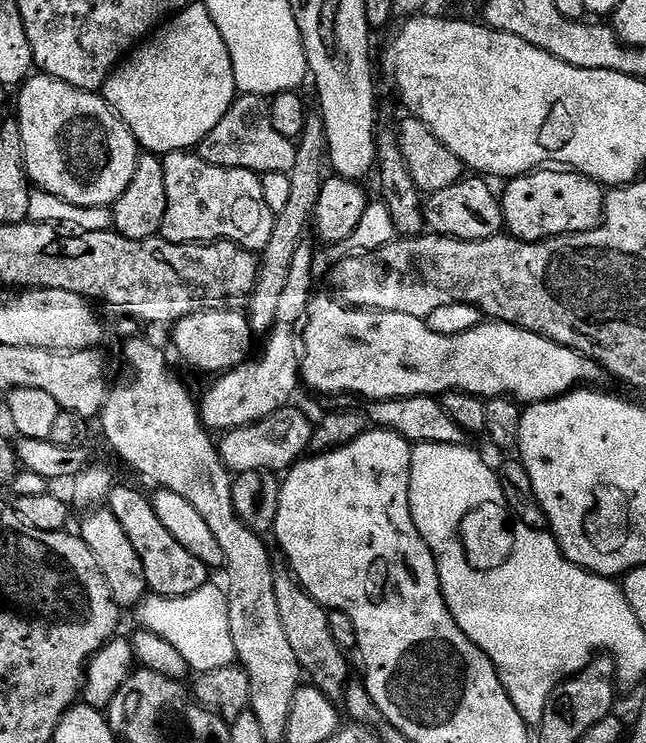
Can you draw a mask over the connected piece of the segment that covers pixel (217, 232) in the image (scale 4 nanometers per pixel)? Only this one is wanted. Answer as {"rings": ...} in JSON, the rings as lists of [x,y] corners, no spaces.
{"rings":[[[185,150],[169,152],[163,157],[166,174],[166,212],[159,235],[172,244],[207,244],[214,240],[231,240],[249,250],[263,250],[274,230],[276,217],[266,206],[262,182],[257,173],[245,168],[223,168],[206,162],[198,154]]]}

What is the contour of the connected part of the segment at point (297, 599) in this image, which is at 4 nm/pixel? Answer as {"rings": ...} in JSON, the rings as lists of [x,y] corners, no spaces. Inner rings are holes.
{"rings":[[[291,574],[277,575],[274,582],[274,598],[278,598],[278,615],[282,618],[282,627],[290,647],[294,650],[294,658],[298,658],[303,675],[310,679],[311,687],[326,694],[334,702],[343,697],[349,683],[348,660],[345,649],[334,642],[334,634],[330,634],[329,609],[319,604],[315,598],[301,586]]]}

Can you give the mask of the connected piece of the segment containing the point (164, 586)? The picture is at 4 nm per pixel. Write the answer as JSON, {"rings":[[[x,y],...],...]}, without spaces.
{"rings":[[[113,487],[106,497],[107,507],[111,508],[114,518],[122,522],[122,530],[130,538],[134,550],[138,550],[138,558],[142,558],[142,570],[146,570],[146,582],[155,595],[174,597],[192,594],[194,590],[207,585],[209,568],[190,550],[185,550],[178,538],[170,535],[170,530],[158,522],[158,514],[154,514],[154,506],[147,495],[135,492],[132,488]]]}

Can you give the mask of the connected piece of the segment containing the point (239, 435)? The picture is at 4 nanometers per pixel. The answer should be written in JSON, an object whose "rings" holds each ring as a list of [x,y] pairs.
{"rings":[[[296,406],[279,408],[265,420],[223,433],[218,440],[220,461],[233,474],[250,470],[284,474],[311,449],[313,435],[314,424],[308,421],[306,413],[299,412]]]}

